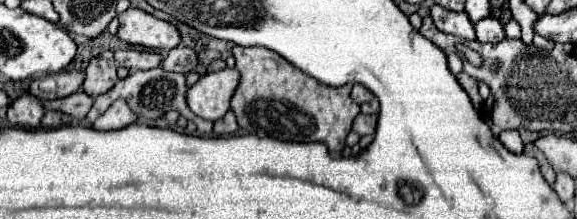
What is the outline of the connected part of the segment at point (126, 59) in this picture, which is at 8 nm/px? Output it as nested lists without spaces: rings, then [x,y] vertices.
[[[115,51],[115,61],[127,69],[153,69],[161,65],[161,55],[151,51]]]

